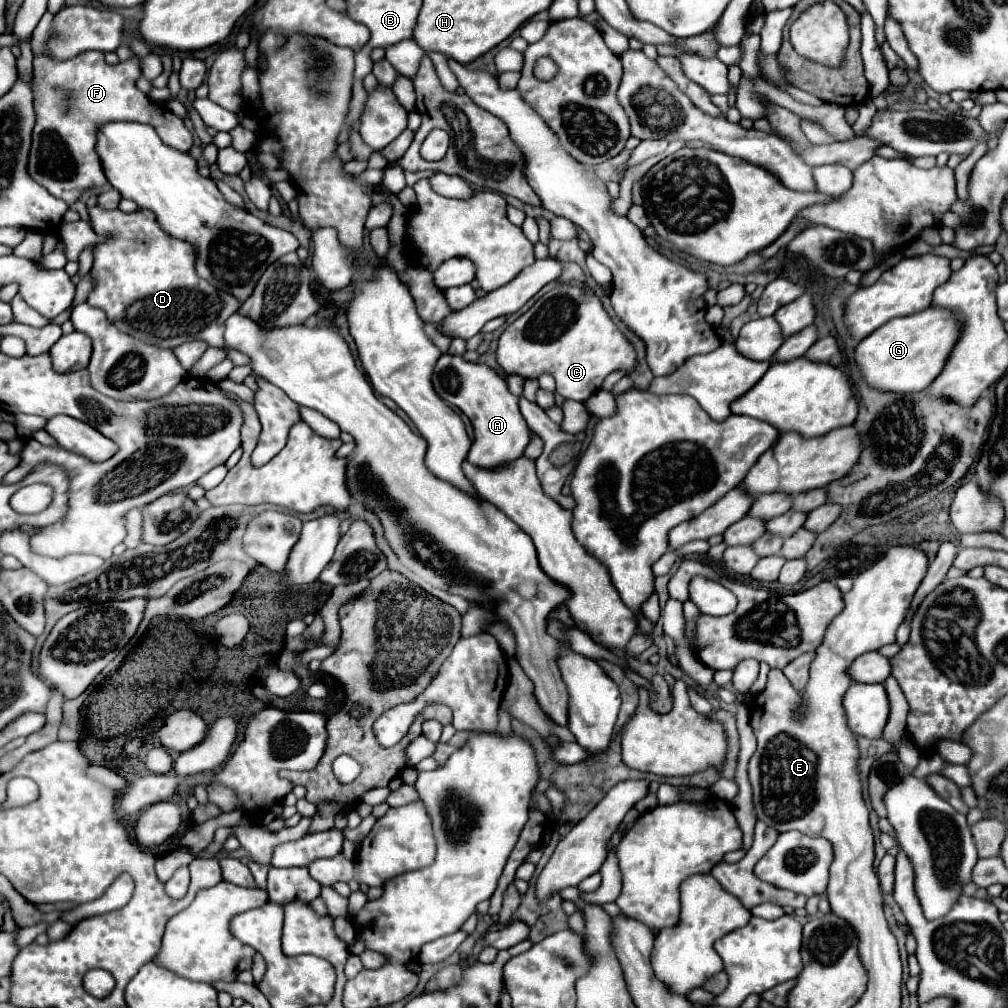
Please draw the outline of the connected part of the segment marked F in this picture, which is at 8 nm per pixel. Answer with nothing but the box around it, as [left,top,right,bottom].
[30,13,192,205]

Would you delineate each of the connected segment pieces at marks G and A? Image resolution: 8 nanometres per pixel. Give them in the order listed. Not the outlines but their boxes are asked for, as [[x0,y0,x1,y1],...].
[[854,307,960,393],[432,353,530,469]]

